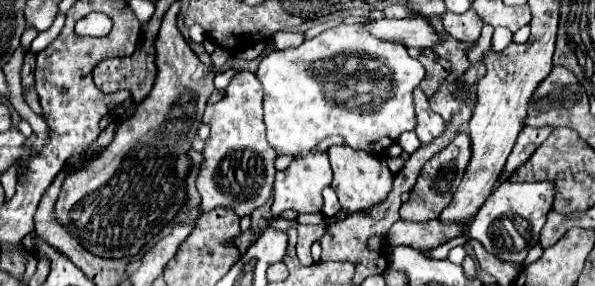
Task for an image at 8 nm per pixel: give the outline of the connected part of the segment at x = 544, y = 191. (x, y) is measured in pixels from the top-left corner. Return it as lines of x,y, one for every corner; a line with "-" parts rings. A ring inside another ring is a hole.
506,181
488,195
468,233
476,241
480,241
488,253
498,255
500,261
514,265
514,269
522,269
528,251
538,243
538,235
546,221
546,213
552,209
552,199
554,199
554,185
550,181
538,181
538,183

